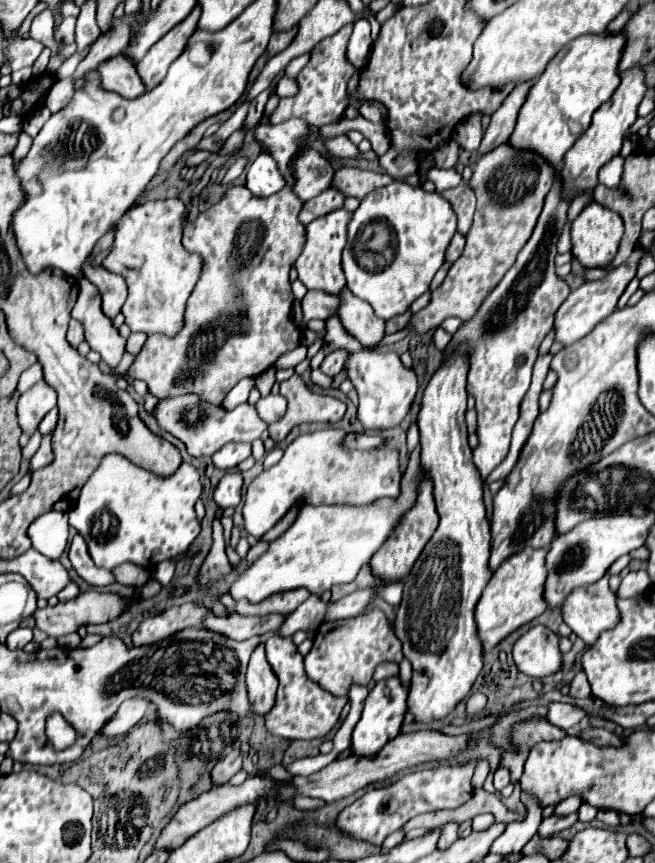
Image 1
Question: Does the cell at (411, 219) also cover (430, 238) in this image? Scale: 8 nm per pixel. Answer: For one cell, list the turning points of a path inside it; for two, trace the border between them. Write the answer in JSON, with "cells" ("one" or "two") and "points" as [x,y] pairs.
{"cells":"one","points":[[419,228]]}

